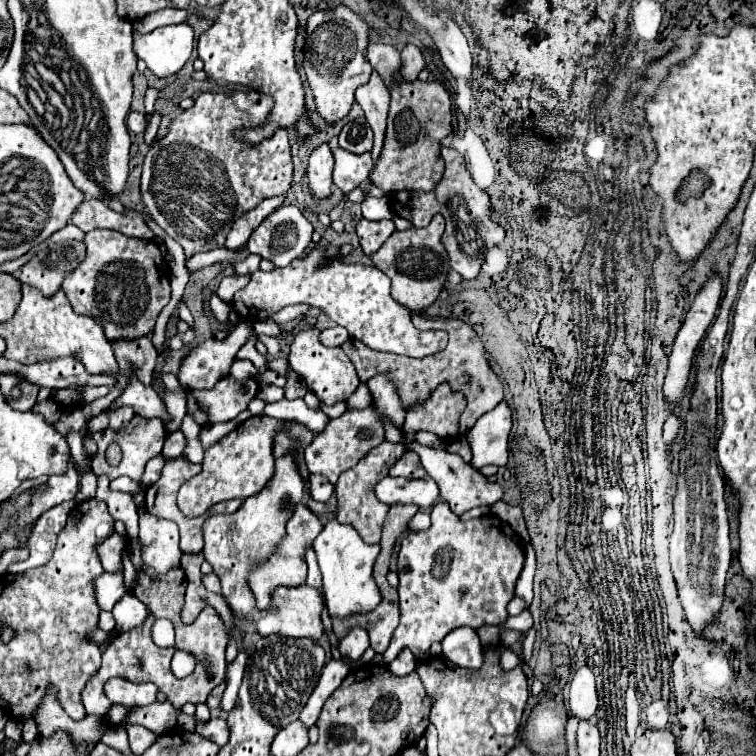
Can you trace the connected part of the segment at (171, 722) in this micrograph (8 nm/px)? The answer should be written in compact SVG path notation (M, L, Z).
M166 701L166 703L152 703L146 707L134 707L130 709L130 715L126 717L124 725L144 725L146 729L154 731L156 735L170 733L176 727L176 709Z

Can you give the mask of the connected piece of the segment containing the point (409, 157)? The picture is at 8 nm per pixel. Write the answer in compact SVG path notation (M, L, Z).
M398 75L390 85L388 127L382 155L370 171L370 179L384 189L386 195L396 191L422 189L432 191L442 179L444 161L440 157L440 141L450 135L450 95L438 81L404 83Z

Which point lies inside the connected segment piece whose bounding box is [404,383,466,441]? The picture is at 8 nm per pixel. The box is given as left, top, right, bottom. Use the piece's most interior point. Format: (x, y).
(440, 414)

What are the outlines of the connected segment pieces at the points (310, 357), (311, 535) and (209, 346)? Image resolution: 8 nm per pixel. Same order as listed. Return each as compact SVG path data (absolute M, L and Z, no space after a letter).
M316 327L298 331L294 335L288 359L290 359L292 369L304 379L304 383L308 385L310 391L314 391L318 395L318 399L322 399L322 403L334 405L338 401L346 401L358 389L360 379L354 371L354 365L346 357L346 353L340 347L324 347L318 341L318 335L320 335L320 331Z
M296 503L292 517L286 523L286 535L284 535L284 543L274 549L274 555L270 555L270 559L266 559L266 563L258 563L254 565L254 569L248 575L248 587L256 599L256 609L264 615L268 611L270 605L270 593L272 589L284 585L284 587L298 587L306 581L306 561L302 559L306 549L312 547L312 541L316 539L316 535L322 531L322 523L320 519L304 505L304 503Z
M238 323L236 329L226 339L206 339L184 359L180 367L180 385L185 389L210 389L228 375L230 365L240 351L240 347L250 337L252 327L248 323Z

